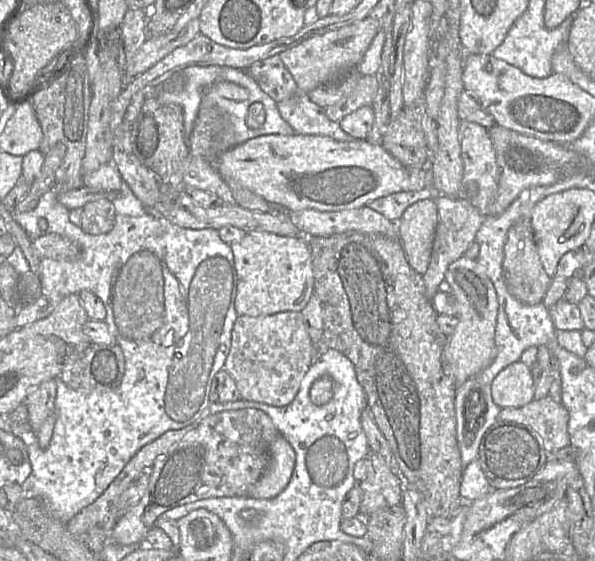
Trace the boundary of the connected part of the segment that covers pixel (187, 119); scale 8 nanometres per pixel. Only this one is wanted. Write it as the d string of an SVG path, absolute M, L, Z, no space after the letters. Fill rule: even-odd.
M187 66L180 70L185 77L186 84L179 92L170 92L164 89L150 89L150 96L154 96L162 104L177 104L181 106L184 118L184 131L188 141L199 106L208 86L220 80L222 66Z

